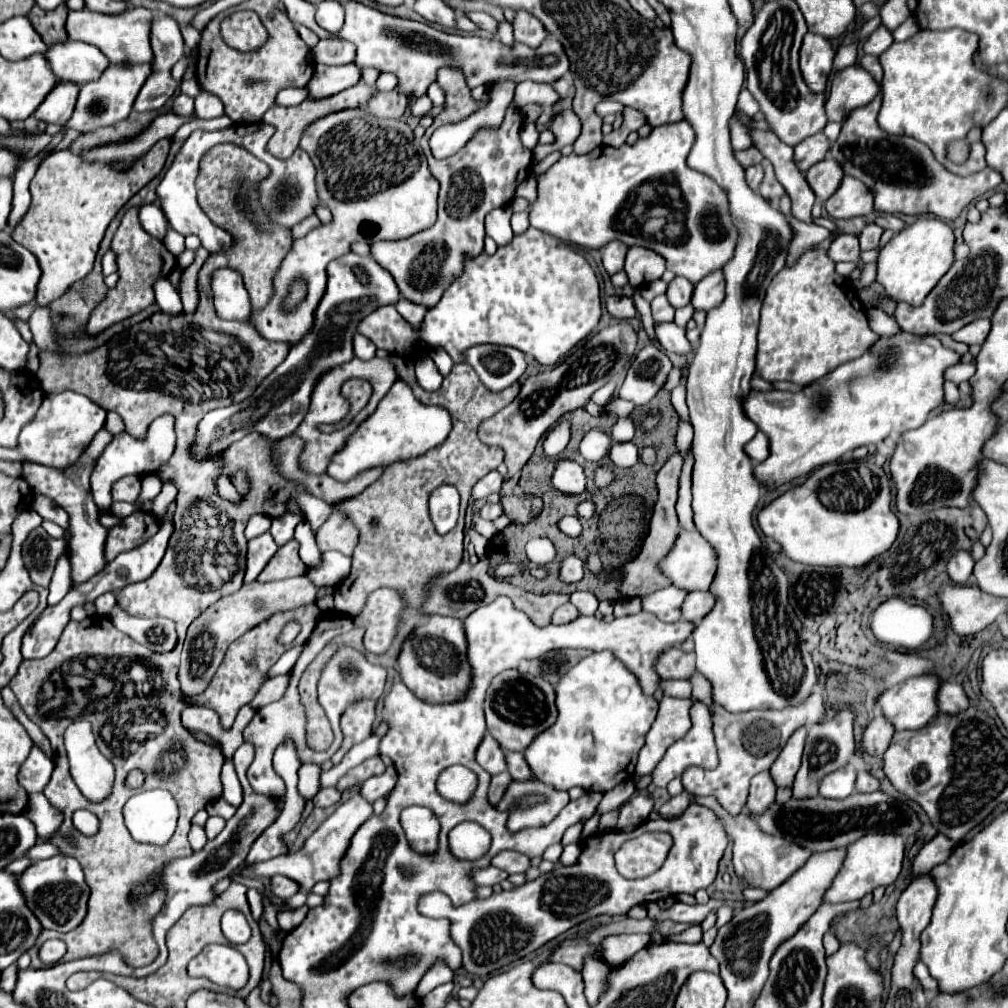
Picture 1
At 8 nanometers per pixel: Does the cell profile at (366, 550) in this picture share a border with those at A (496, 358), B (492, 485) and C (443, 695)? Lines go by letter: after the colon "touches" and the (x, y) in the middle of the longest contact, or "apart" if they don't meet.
A: touches (483, 383)
B: touches (477, 482)
C: touches (404, 639)

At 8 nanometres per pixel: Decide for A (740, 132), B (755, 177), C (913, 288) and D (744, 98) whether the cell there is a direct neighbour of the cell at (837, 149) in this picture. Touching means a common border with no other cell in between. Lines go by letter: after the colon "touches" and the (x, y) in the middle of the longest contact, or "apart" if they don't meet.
A: apart
B: apart
C: touches (933, 216)
D: apart

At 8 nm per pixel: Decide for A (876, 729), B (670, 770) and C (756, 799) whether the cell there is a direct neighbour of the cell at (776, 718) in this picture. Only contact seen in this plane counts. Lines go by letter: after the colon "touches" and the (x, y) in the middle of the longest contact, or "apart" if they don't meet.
A: apart
B: touches (714, 744)
C: touches (750, 785)

